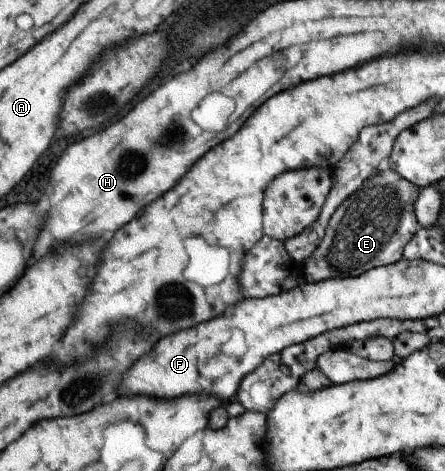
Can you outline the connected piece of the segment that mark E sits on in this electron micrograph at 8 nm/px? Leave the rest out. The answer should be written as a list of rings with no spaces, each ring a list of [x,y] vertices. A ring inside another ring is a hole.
[[[394,170],[375,171],[356,192],[345,198],[328,220],[316,250],[303,260],[303,282],[317,283],[328,278],[355,277],[372,268],[402,258],[405,244],[419,229],[413,204],[418,188]]]

